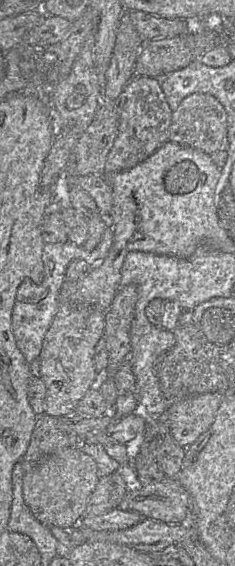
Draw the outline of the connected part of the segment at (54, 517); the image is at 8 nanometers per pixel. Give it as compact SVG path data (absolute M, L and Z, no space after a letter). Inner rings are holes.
M79 446L67 447L41 458L23 478L23 498L34 517L47 527L72 529L82 520L99 478L93 458Z

